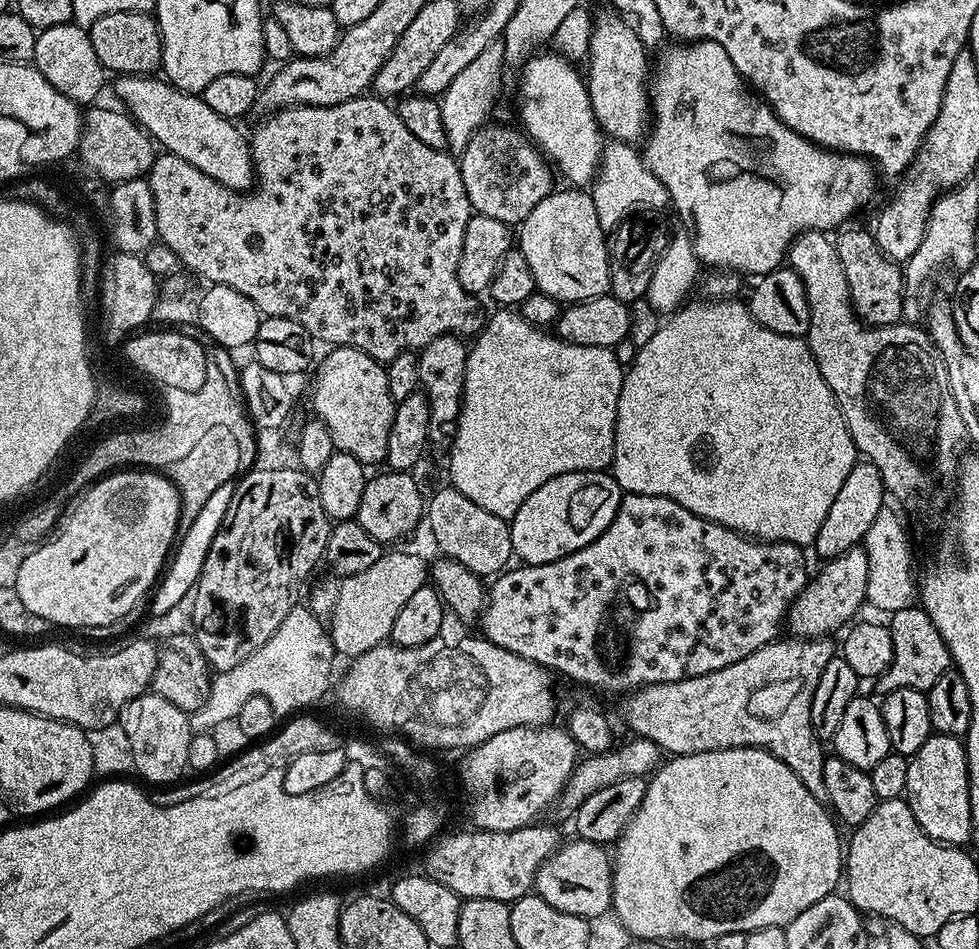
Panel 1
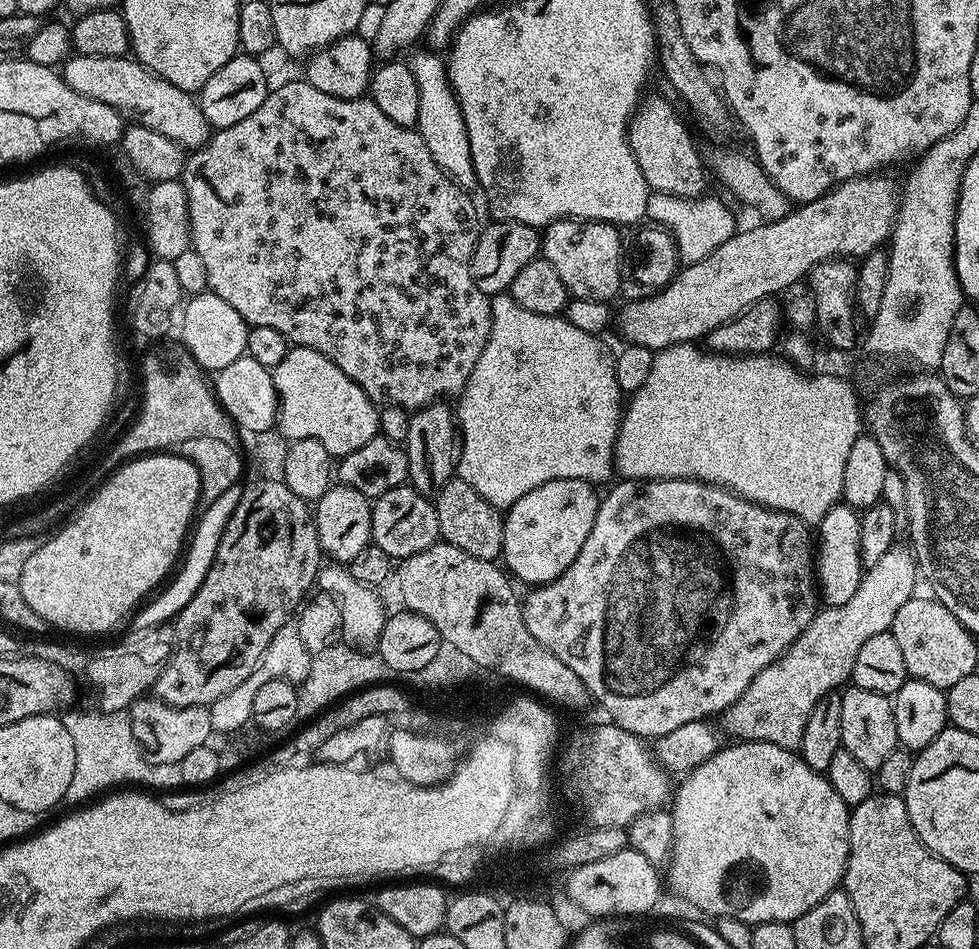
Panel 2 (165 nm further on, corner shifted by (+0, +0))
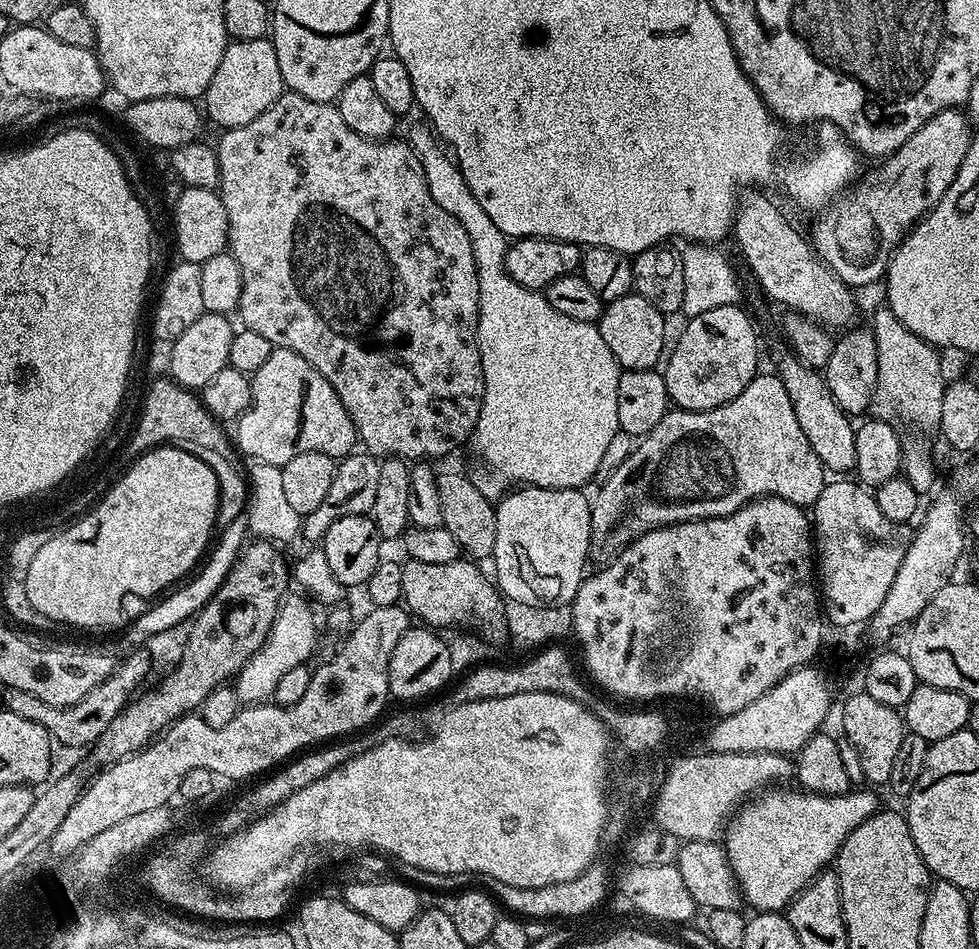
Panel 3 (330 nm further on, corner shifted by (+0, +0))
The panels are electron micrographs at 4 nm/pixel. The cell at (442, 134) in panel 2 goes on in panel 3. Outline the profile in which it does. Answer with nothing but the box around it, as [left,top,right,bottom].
[406,124,622,502]

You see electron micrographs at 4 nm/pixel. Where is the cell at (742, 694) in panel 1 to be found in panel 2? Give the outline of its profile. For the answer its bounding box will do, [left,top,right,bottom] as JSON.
[722,544,918,749]

